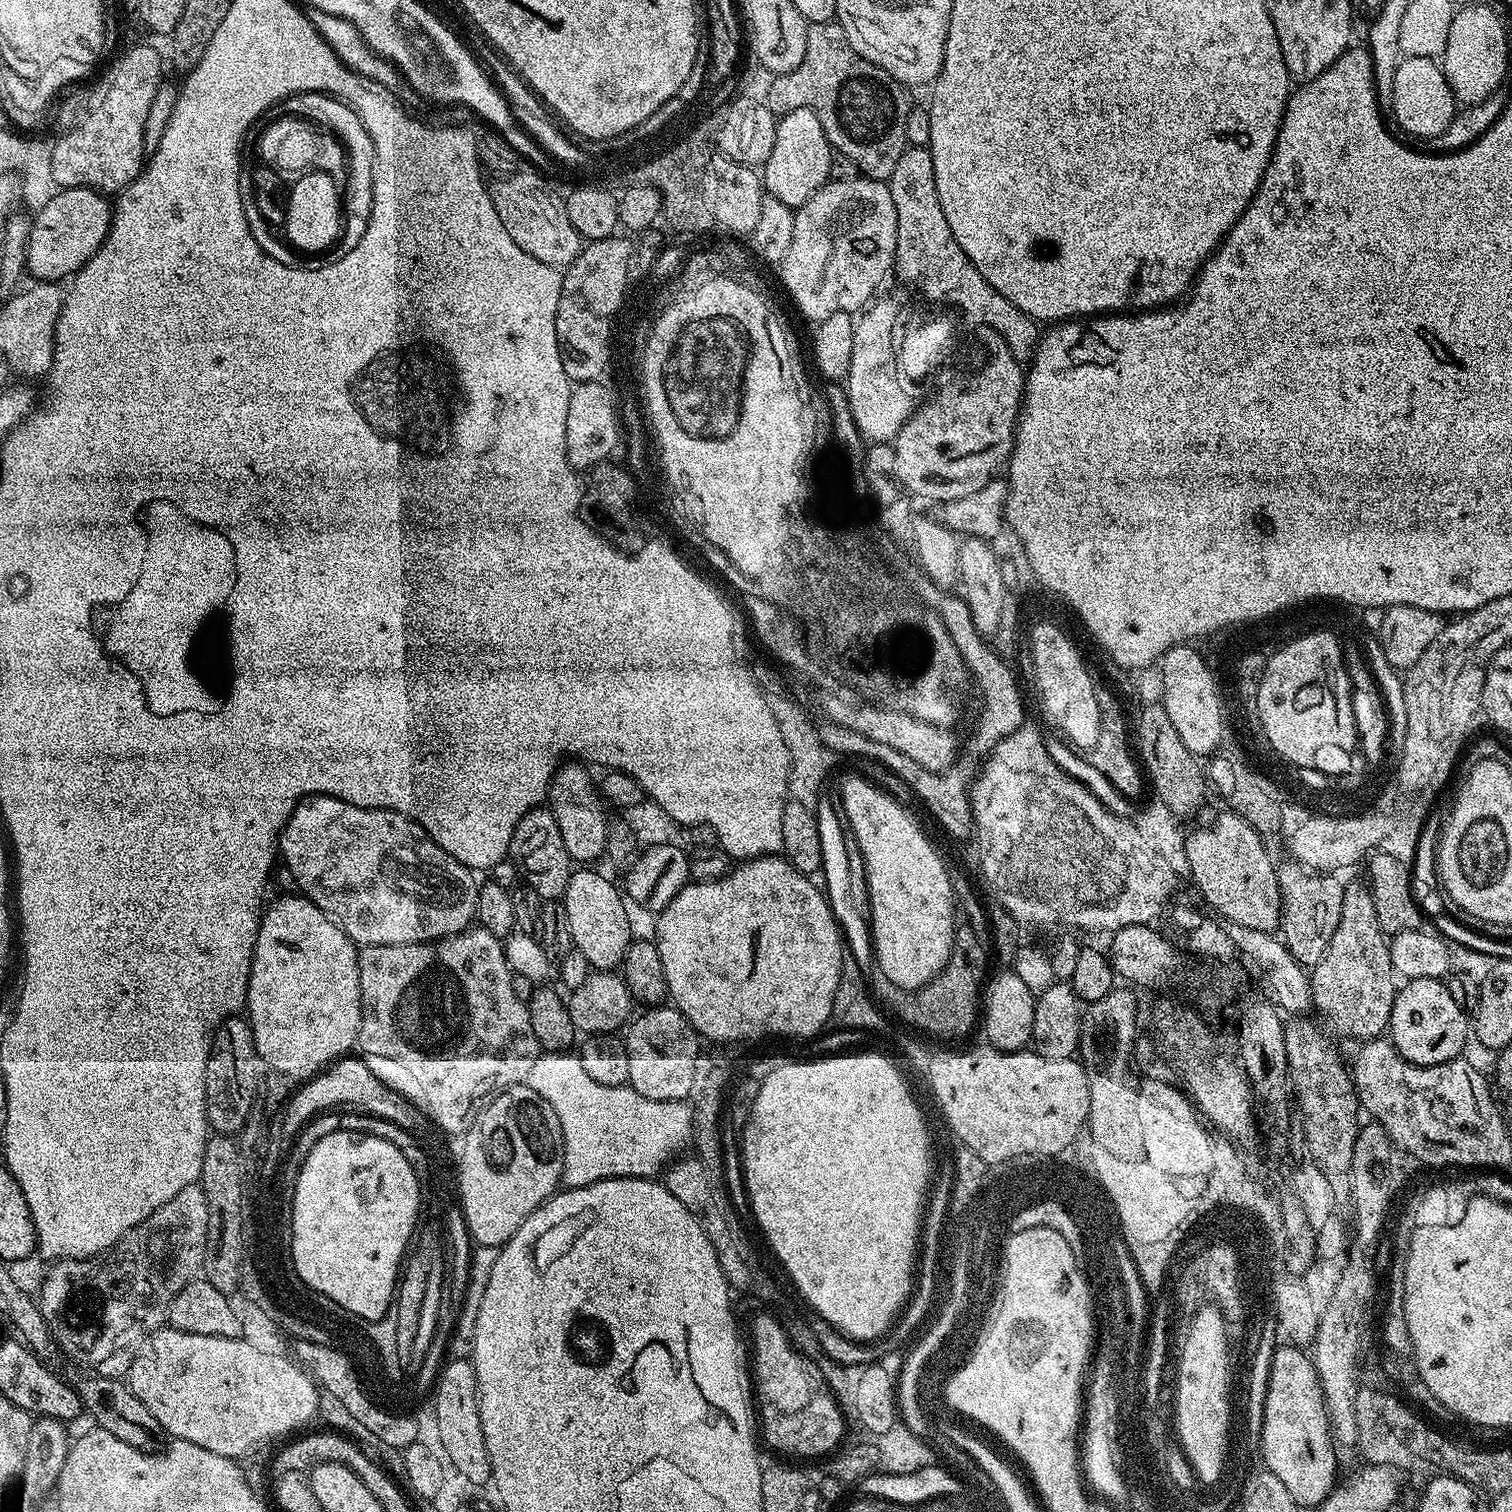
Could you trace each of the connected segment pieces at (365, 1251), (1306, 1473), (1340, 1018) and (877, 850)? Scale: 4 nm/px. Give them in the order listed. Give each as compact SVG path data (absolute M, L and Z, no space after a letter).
M335 1132L326 1134L310 1150L310 1154L299 1165L296 1188L293 1190L292 1206L292 1260L297 1275L304 1285L313 1292L320 1292L326 1298L338 1302L339 1306L348 1304L352 1312L365 1312L366 1314L379 1314L384 1312L386 1290L392 1289L392 1272L394 1271L394 1258L400 1256L402 1238L413 1222L420 1219L420 1188L418 1178L411 1163L404 1157L404 1149L386 1142L382 1138L365 1136L359 1132Z
M1277 1347L1269 1370L1264 1421L1261 1422L1260 1430L1260 1454L1264 1467L1274 1474L1274 1478L1281 1480L1286 1490L1290 1490L1290 1498L1294 1498L1298 1506L1304 1507L1305 1504L1308 1510L1312 1510L1337 1487L1336 1451L1338 1448L1334 1443L1332 1426L1328 1423L1328 1410L1324 1407L1324 1391L1312 1364L1311 1355L1303 1347Z
M1349 881L1344 887L1342 913L1330 946L1319 962L1313 965L1309 975L1313 1011L1323 1017L1326 1027L1344 1038L1363 1042L1379 1039L1387 1031L1390 1010L1393 1009L1393 1000L1397 994L1388 945L1386 934L1378 922L1371 889L1363 881Z
M860 776L850 777L841 786L840 800L843 819L854 834L861 854L864 855L874 960L878 965L878 971L884 977L890 978L899 988L924 988L946 966L944 958L951 939L948 883L944 879L939 860L932 853L932 848L924 843L924 837L928 832L920 827L919 822L890 793L875 788L870 781L863 780Z

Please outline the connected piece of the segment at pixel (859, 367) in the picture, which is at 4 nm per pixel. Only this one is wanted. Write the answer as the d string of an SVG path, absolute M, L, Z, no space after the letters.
M882 296L873 299L859 313L853 330L854 351L850 353L850 370L846 377L850 412L864 440L872 444L895 441L898 430L902 430L914 411L914 403L900 385L902 380L898 375L896 315L900 308L890 297Z

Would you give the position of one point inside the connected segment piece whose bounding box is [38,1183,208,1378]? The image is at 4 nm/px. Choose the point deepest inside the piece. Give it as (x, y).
(100, 1311)

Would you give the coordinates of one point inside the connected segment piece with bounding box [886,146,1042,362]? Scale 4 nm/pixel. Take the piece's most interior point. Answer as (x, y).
(926, 253)

